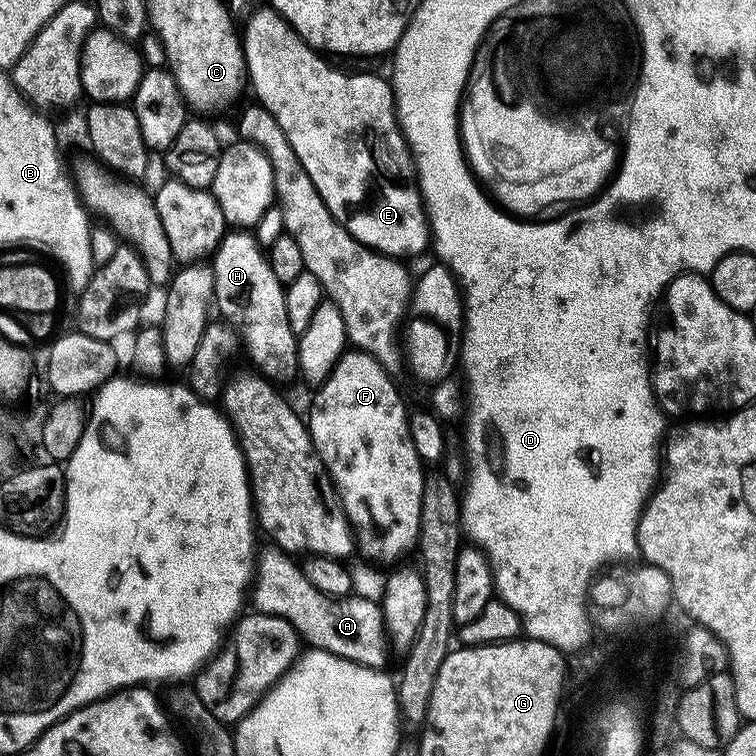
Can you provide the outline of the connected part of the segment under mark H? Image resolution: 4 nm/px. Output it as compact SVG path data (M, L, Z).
M228 230L225 231L224 236L220 239L220 245L216 247L214 255L210 260L210 267L214 274L214 290L212 296L214 297L214 308L221 312L223 319L238 333L239 339L242 341L242 348L248 351L248 356L257 364L259 375L275 382L277 385L283 386L288 384L292 379L297 379L298 369L300 363L298 362L298 354L296 353L296 342L298 339L297 333L290 330L290 318L286 318L286 298L284 297L285 285L278 282L278 278L274 278L274 270L270 270L270 262L268 261L265 249L261 247L256 241L255 235L248 230Z

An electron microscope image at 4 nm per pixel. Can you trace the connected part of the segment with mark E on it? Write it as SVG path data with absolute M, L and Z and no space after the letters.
M271 6L265 8L253 7L247 13L248 21L242 24L242 47L244 50L244 67L246 69L246 80L256 91L255 98L258 104L264 107L274 116L278 126L282 126L282 134L286 134L286 142L294 149L294 154L298 154L298 162L302 162L302 170L310 174L310 182L314 182L314 190L326 202L330 214L339 222L345 230L350 233L358 242L362 242L367 248L373 248L374 251L380 252L383 256L393 258L405 258L404 256L416 256L425 247L430 244L430 229L428 227L428 214L422 207L420 199L420 186L416 179L416 165L414 157L408 150L408 141L404 138L399 124L396 122L396 102L392 99L392 85L387 79L380 76L371 76L368 72L356 72L353 76L347 76L344 72L339 72L336 68L331 68L327 64L325 57L311 48L293 28L288 25L286 18L281 12L276 11Z

